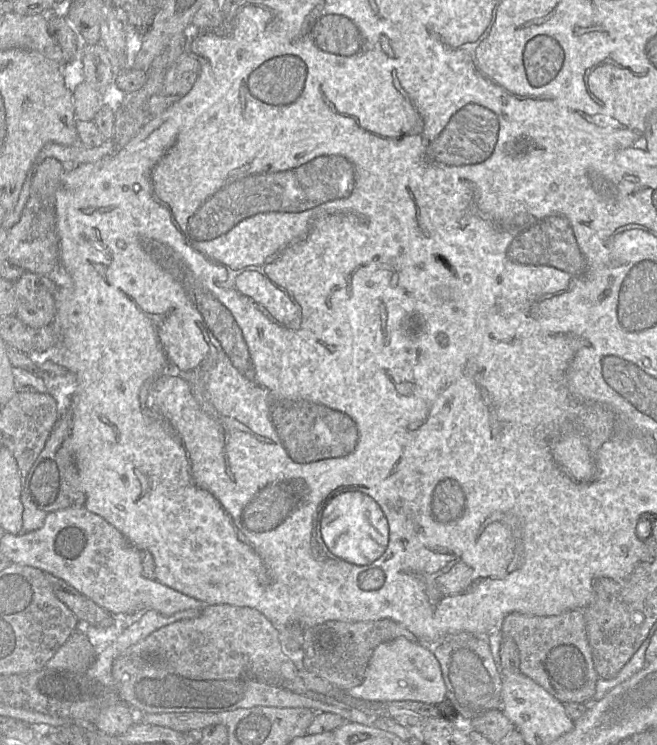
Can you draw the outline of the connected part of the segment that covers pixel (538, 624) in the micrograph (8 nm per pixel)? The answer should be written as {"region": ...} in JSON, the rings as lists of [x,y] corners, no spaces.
{"region":[[[582,610],[554,616],[507,615],[500,626],[503,638],[512,639],[519,650],[519,670],[561,703],[593,701],[599,676],[595,670]]]}

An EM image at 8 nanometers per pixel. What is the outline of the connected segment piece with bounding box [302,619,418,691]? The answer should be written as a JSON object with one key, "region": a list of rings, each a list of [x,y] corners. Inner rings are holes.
{"region":[[[391,619],[359,622],[332,620],[315,625],[302,633],[304,651],[302,668],[346,691],[363,682],[375,648],[398,637],[404,637],[410,642],[418,642],[414,634]]]}

